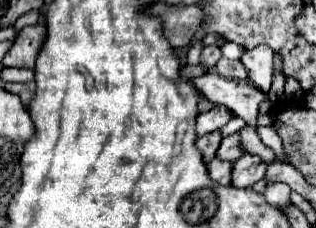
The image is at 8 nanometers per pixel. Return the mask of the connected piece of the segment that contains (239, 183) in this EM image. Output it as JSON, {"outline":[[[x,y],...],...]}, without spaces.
{"outline":[[[242,155],[238,161],[234,161],[232,169],[232,185],[234,187],[252,187],[256,181],[264,179],[266,175],[266,163],[258,155]]]}

